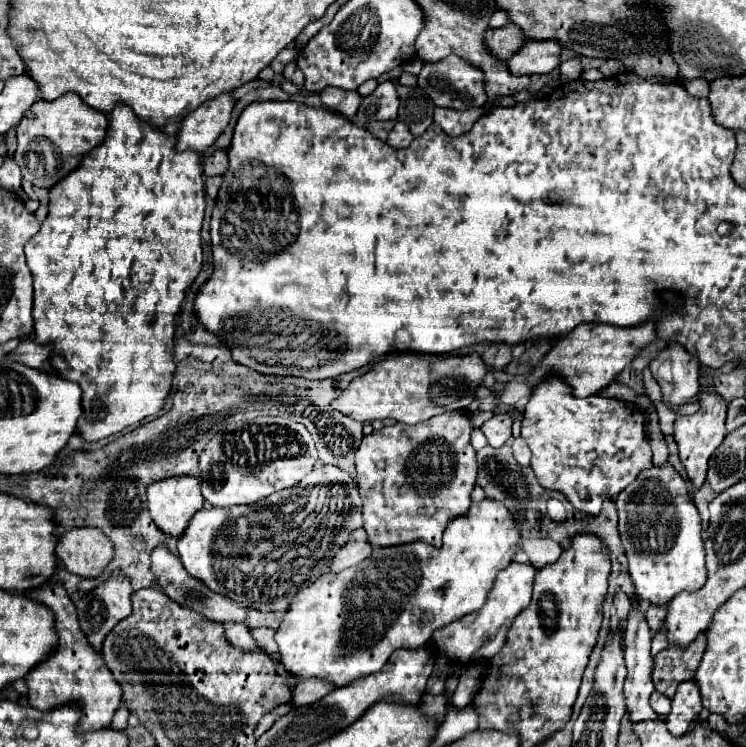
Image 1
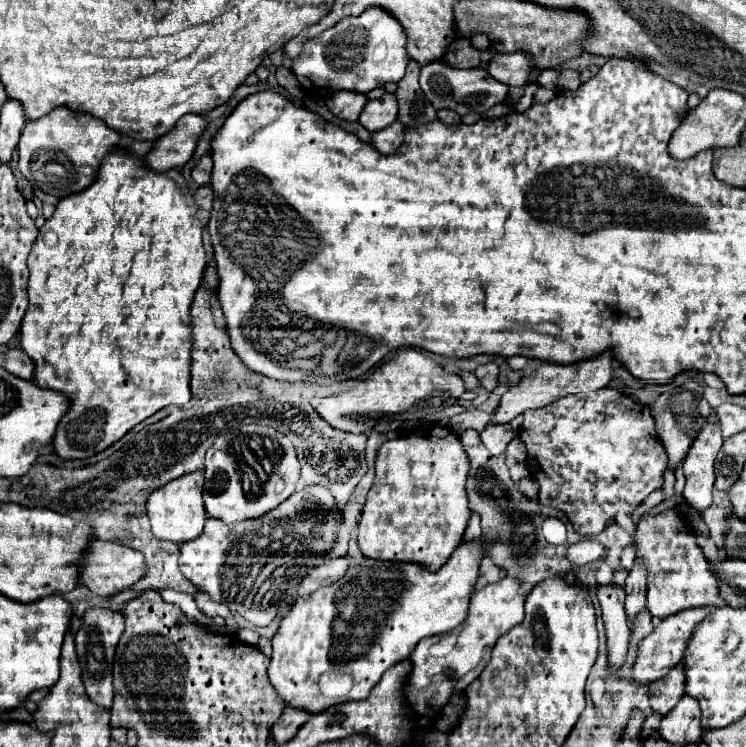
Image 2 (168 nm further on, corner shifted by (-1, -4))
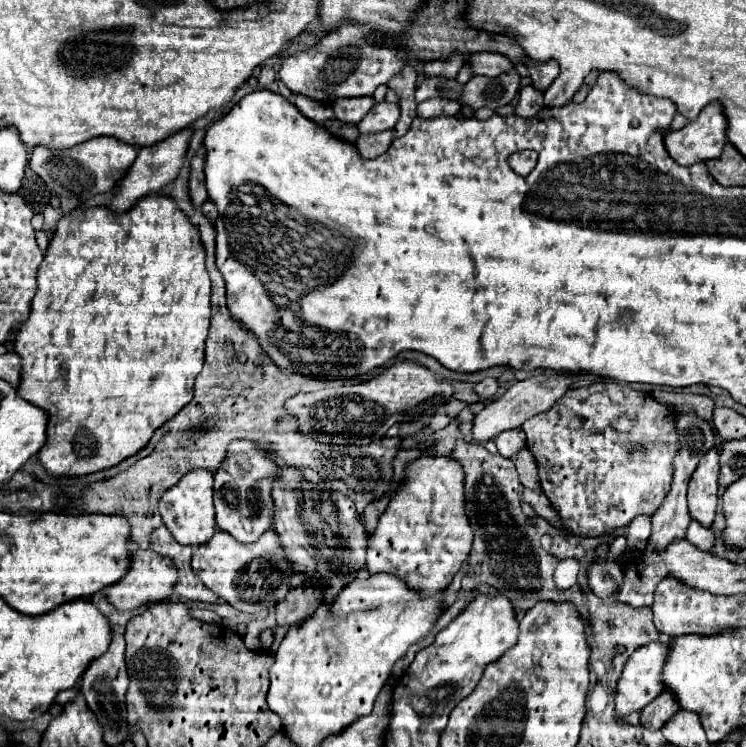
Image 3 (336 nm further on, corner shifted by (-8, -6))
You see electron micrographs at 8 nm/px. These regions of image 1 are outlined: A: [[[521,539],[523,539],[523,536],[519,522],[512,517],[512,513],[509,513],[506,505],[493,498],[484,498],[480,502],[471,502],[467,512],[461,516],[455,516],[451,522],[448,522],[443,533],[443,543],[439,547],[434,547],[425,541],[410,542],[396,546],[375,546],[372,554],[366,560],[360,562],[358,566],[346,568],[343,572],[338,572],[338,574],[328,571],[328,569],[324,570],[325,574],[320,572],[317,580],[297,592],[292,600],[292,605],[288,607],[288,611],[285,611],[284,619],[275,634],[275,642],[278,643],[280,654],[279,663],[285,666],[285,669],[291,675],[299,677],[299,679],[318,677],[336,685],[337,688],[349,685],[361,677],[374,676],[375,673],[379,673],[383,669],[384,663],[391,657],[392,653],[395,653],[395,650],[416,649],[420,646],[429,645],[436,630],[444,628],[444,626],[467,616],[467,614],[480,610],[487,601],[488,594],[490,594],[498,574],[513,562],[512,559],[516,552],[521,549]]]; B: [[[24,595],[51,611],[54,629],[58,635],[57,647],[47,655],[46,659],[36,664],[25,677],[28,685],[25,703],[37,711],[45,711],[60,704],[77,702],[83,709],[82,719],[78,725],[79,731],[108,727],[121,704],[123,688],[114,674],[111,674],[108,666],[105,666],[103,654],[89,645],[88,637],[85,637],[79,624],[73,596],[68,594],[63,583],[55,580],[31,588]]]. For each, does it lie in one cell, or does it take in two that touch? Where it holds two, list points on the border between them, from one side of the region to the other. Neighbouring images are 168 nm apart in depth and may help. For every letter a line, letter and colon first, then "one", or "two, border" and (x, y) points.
A: one
B: one

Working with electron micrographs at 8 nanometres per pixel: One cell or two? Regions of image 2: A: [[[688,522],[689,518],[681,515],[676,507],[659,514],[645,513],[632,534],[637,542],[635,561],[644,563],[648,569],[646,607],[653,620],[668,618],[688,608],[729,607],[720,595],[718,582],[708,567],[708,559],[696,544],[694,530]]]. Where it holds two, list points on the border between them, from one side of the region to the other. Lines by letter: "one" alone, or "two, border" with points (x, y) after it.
A: one

